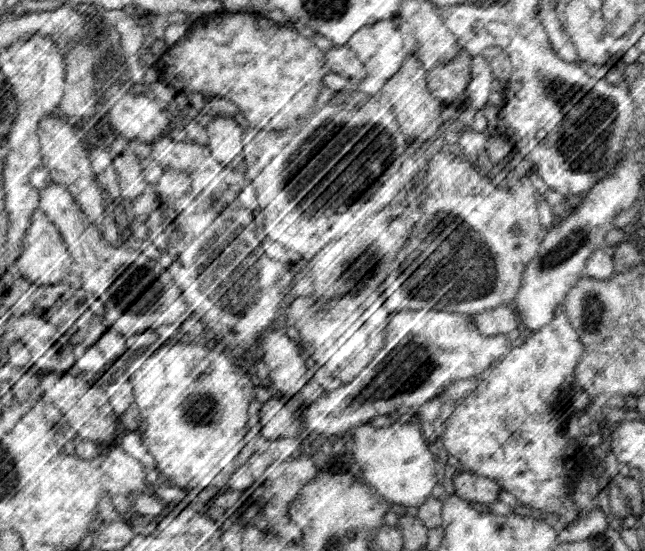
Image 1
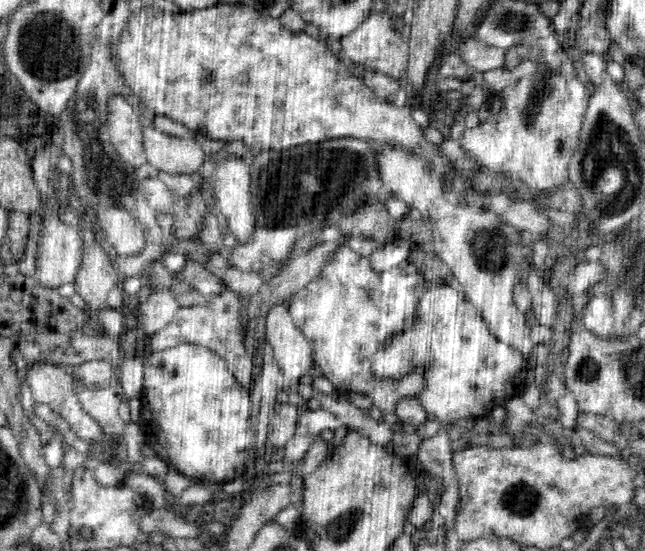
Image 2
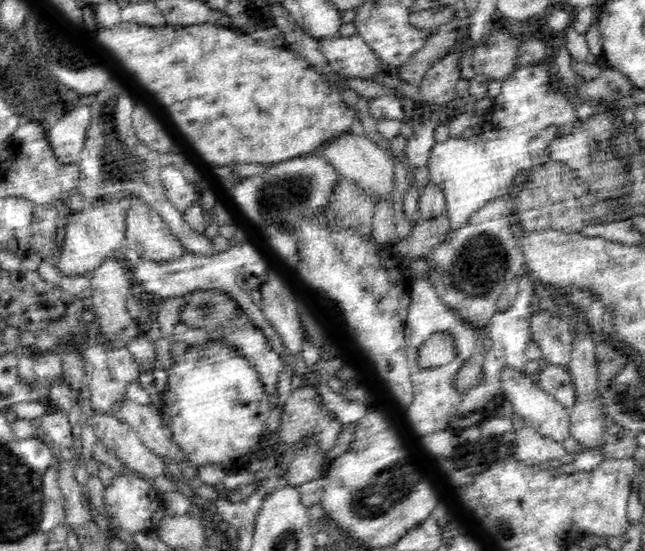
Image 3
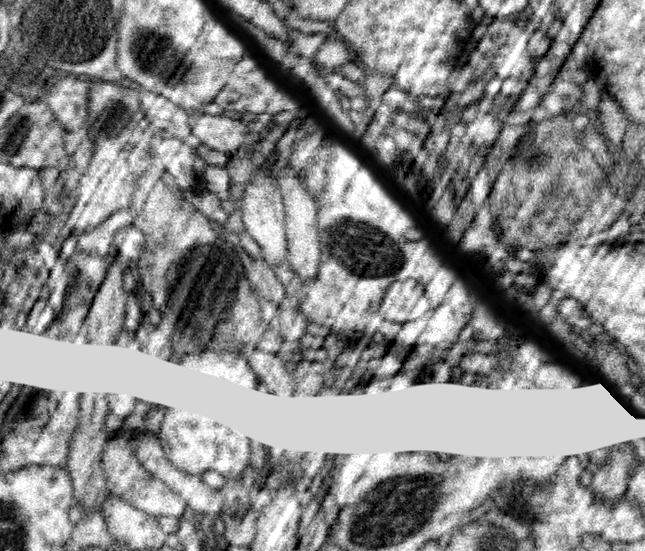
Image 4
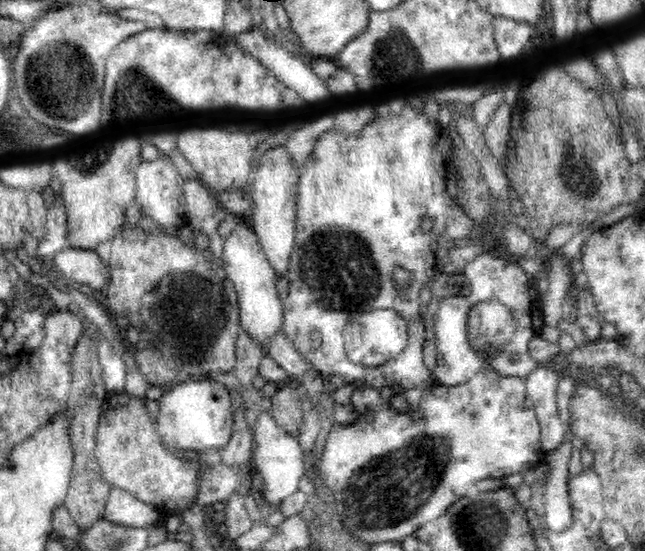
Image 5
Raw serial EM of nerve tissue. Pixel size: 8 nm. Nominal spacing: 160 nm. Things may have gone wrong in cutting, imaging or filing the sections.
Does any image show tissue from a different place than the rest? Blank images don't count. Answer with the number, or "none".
none

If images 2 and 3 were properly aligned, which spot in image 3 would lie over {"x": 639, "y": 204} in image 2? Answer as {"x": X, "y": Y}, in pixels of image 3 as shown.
{"x": 631, "y": 211}

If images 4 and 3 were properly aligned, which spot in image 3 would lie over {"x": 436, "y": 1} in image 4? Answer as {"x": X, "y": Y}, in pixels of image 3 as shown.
{"x": 442, "y": 12}

